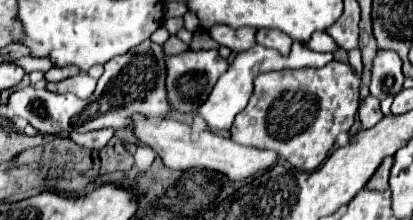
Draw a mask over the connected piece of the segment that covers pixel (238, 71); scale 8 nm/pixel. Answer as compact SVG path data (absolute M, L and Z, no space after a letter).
M293 42L293 48L287 56L281 56L275 50L263 48L263 46L255 46L251 50L239 52L235 56L235 60L229 64L227 72L217 80L213 92L209 94L209 98L201 104L199 108L199 116L209 124L209 128L215 130L229 130L235 116L247 106L251 94L253 94L253 80L263 74L263 72L271 72L271 70L283 70L283 68L321 68L327 62L331 62L333 56L331 54L321 54L321 52L311 52L305 46L301 46L299 42Z

